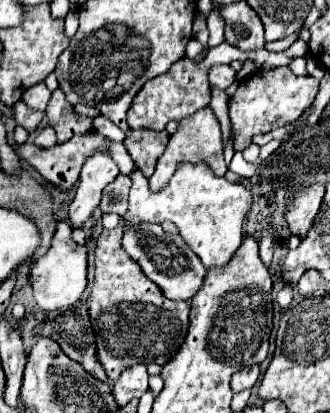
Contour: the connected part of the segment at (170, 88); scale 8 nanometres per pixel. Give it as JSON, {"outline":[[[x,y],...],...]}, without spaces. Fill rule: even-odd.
{"outline":[[[295,40],[287,50],[283,52],[269,52],[269,50],[259,50],[259,52],[243,52],[237,50],[237,46],[229,46],[227,42],[209,48],[205,58],[201,62],[193,58],[181,58],[177,60],[169,72],[153,78],[153,82],[147,82],[139,92],[137,98],[133,98],[133,106],[129,106],[127,122],[131,128],[149,128],[149,130],[163,130],[169,120],[181,120],[195,110],[203,108],[209,104],[211,98],[211,86],[207,80],[209,68],[215,64],[231,64],[233,60],[253,60],[259,68],[275,68],[275,66],[287,66],[289,58],[305,56],[307,54],[307,44],[303,40]]]}

